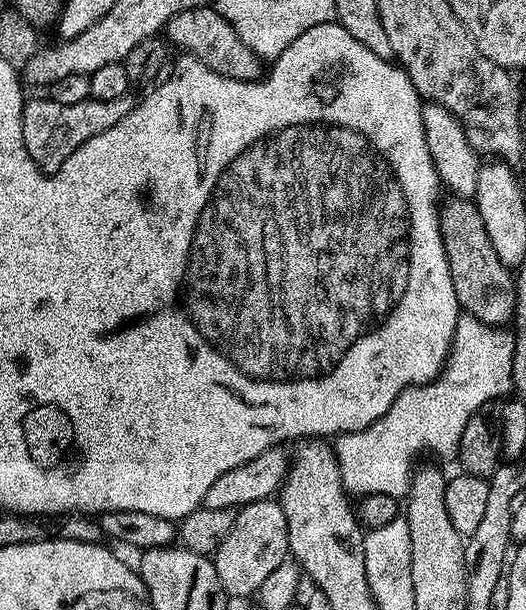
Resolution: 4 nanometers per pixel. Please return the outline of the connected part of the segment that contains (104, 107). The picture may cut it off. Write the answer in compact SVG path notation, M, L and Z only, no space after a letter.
M131 95L122 98L114 98L114 102L102 102L91 98L82 102L74 102L74 106L62 106L62 102L54 102L51 98L44 100L32 100L25 108L19 109L20 114L20 133L24 139L26 150L30 154L32 161L40 167L41 172L51 174L57 172L94 134L102 134L114 126L114 122L122 122L126 114L134 106Z

